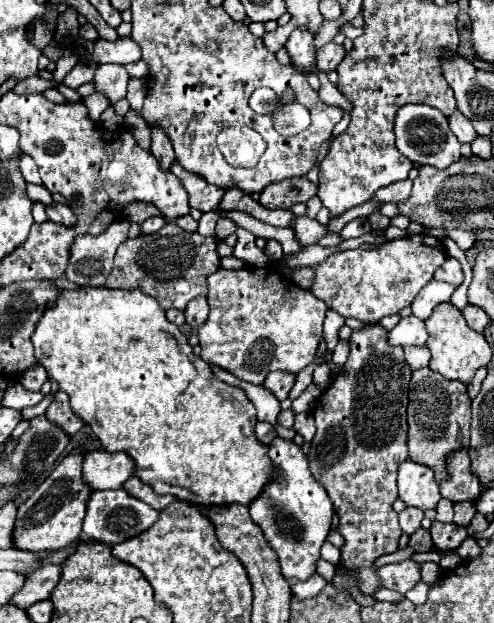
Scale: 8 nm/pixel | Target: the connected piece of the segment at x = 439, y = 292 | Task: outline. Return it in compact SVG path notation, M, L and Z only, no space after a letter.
M432 280L432 282L416 296L416 300L412 302L412 312L414 312L418 318L426 320L426 318L432 314L434 306L438 306L438 304L442 304L442 302L450 302L450 296L452 296L454 290L456 290L456 286L452 286L452 284L448 284L448 282Z

